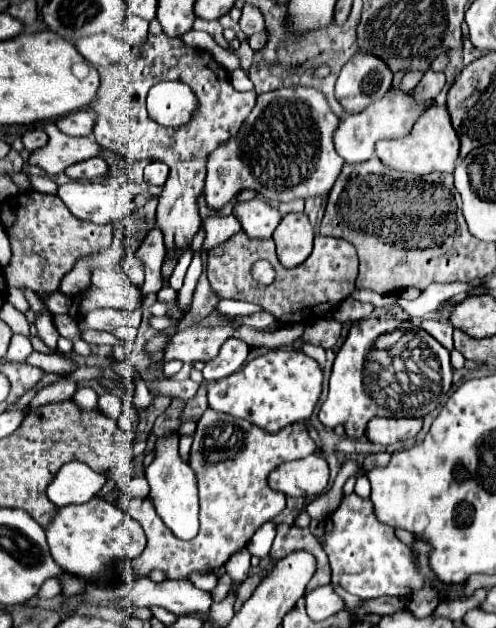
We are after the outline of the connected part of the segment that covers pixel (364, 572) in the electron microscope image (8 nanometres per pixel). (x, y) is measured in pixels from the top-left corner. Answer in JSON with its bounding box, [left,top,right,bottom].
[323,494,463,600]

